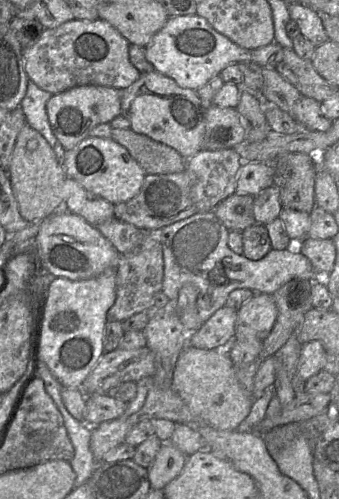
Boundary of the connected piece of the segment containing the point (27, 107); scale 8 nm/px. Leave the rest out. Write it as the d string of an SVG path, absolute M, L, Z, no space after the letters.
M29 80L20 107L24 112L26 123L38 131L53 148L58 140L49 123L46 107L51 96L51 93L41 89L33 81Z

